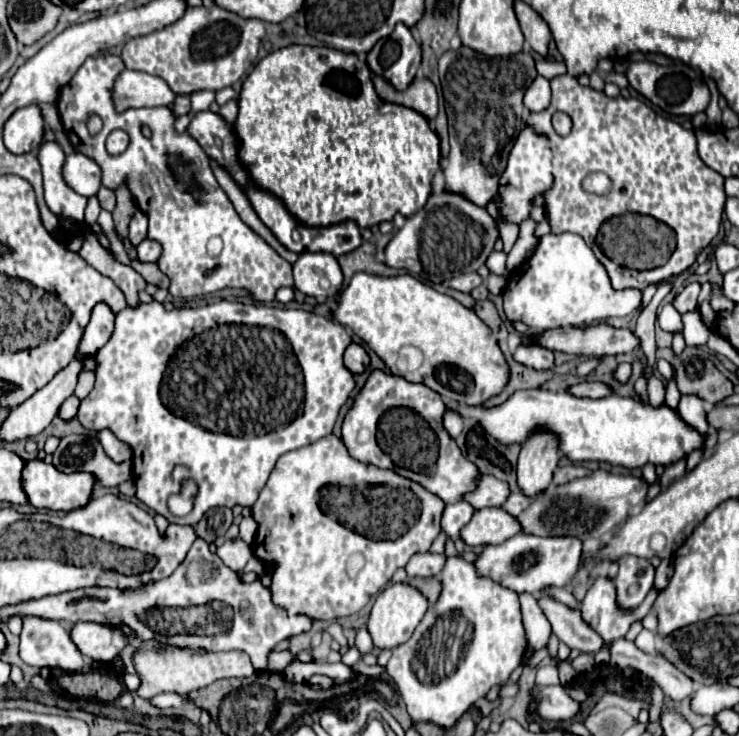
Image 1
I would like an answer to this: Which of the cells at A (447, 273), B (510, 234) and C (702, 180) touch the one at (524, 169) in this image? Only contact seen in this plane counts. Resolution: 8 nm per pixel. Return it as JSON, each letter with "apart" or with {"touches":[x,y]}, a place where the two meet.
{"A":{"touches":[490,214]},"B":{"touches":[505,219]},"C":{"touches":[551,152]}}

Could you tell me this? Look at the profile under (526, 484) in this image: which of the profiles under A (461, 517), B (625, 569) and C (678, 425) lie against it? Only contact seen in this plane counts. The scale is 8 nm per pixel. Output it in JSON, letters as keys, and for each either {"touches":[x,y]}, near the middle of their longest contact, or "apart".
{"A":"apart","B":"apart","C":{"touches":[548,433]}}

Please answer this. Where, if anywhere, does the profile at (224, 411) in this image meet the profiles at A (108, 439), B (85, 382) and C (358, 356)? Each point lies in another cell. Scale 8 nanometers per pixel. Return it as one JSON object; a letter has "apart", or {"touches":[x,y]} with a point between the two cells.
{"A":{"touches":[119,440]},"B":{"touches":[92,388]},"C":{"touches":[343,361]}}

